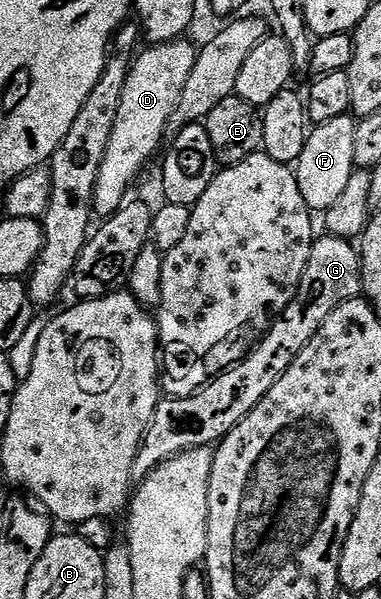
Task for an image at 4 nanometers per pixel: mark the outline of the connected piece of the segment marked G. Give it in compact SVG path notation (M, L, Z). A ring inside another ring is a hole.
M321 236L321 240L319 237L312 241L310 258L306 262L306 270L302 270L294 298L273 320L255 348L239 364L233 364L228 371L209 380L193 396L161 399L154 410L154 418L150 418L150 426L146 426L146 434L142 434L138 454L134 454L133 473L149 476L159 464L179 456L181 452L219 444L230 430L234 430L234 426L238 426L238 422L246 418L246 414L250 414L250 410L254 410L254 406L258 406L258 402L262 402L262 398L266 398L266 394L270 394L270 386L290 370L294 358L298 358L298 354L302 354L302 346L318 334L322 322L326 322L342 302L361 295L364 283L360 277L357 245L337 236Z

